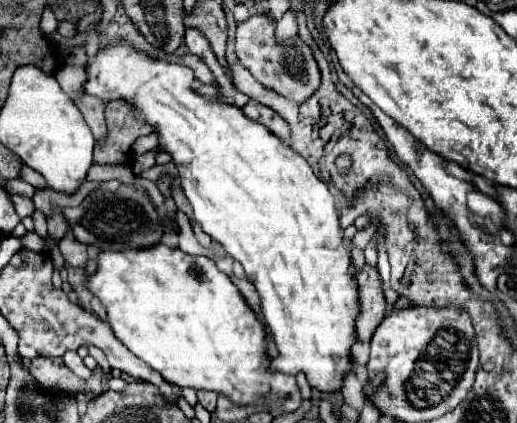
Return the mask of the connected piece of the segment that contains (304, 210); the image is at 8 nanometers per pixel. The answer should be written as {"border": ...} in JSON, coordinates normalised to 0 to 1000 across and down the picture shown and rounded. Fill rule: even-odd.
{"border":[[[226,95],[222,104],[211,104],[203,113],[191,113],[188,132],[164,156],[168,170],[168,194],[161,199],[164,213],[180,227],[191,227],[199,236],[222,236],[234,232],[242,241],[250,241],[257,251],[257,270],[269,288],[280,288],[288,298],[296,298],[296,317],[308,322],[308,350],[319,355],[323,364],[331,364],[338,397],[346,402],[346,421],[350,421],[350,444],[362,463],[362,473],[373,487],[373,511],[377,525],[393,539],[393,548],[400,548],[408,563],[416,563],[455,615],[466,619],[466,629],[474,634],[478,657],[493,671],[501,704],[505,704],[505,723],[509,723],[509,742],[513,742],[513,761],[520,766],[536,827],[540,827],[540,846],[526,849],[522,870],[528,877],[547,879],[551,884],[574,884],[574,879],[590,879],[598,908],[621,927],[644,927],[660,917],[660,898],[675,875],[675,823],[687,809],[687,747],[694,742],[694,714],[691,714],[691,667],[683,657],[683,643],[675,643],[679,634],[679,605],[671,582],[663,577],[663,553],[656,539],[656,511],[648,501],[648,478],[644,463],[632,444],[632,435],[602,402],[602,392],[594,388],[594,378],[567,359],[544,326],[536,326],[532,317],[524,317],[520,303],[513,303],[505,288],[485,284],[470,270],[470,260],[455,246],[439,246],[416,232],[397,232],[385,217],[377,217],[373,194],[373,165],[366,156],[354,151],[338,151],[338,147],[323,147],[315,137],[292,132],[277,118],[257,113],[246,95]]]}

